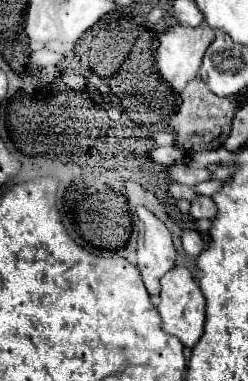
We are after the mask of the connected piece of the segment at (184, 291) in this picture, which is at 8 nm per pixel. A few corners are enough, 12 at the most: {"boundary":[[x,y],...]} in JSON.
{"boundary":[[183,266],[161,278],[163,330],[193,348],[205,298]]}

